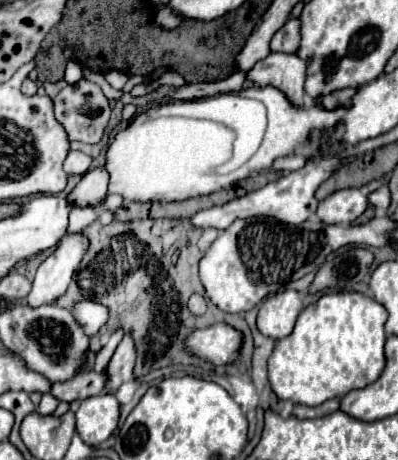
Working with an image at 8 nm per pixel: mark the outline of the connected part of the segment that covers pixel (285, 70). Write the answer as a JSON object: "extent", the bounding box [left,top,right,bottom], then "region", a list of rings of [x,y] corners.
{"extent":[245,52,305,104],"region":[[[271,52],[267,58],[259,60],[245,76],[257,86],[275,86],[291,98],[295,104],[303,104],[303,82],[305,82],[305,66],[297,54],[279,54]]]}

